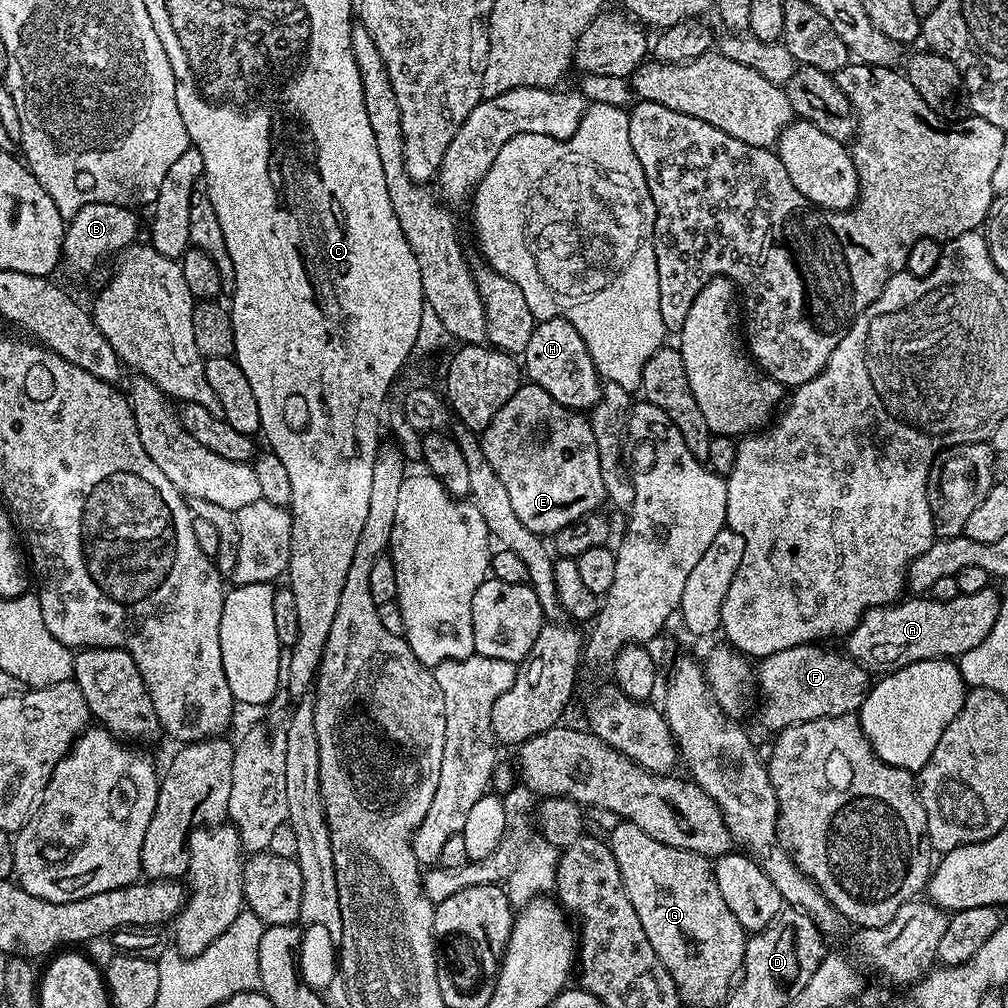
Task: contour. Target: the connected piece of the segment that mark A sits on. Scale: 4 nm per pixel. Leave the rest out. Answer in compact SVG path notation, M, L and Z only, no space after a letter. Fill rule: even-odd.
M989 586L978 593L959 595L953 600L942 602L933 598L912 598L916 600L901 599L895 604L884 604L881 608L872 608L861 616L858 626L847 633L847 655L869 670L895 670L905 668L914 662L923 660L943 660L945 658L958 658L966 650L974 650L994 630L994 622L998 622L1000 613L1001 593L995 592L995 587Z

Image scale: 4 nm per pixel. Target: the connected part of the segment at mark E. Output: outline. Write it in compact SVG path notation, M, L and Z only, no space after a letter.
M521 383L510 402L506 402L506 406L494 414L490 426L484 428L482 443L490 466L494 466L494 474L498 474L502 486L506 486L510 494L510 503L519 520L541 538L551 537L578 518L600 512L605 507L608 495L606 486L602 486L602 466L598 466L598 445L594 443L591 419L554 402L554 398L550 398L550 394L546 394L546 390L538 385Z

